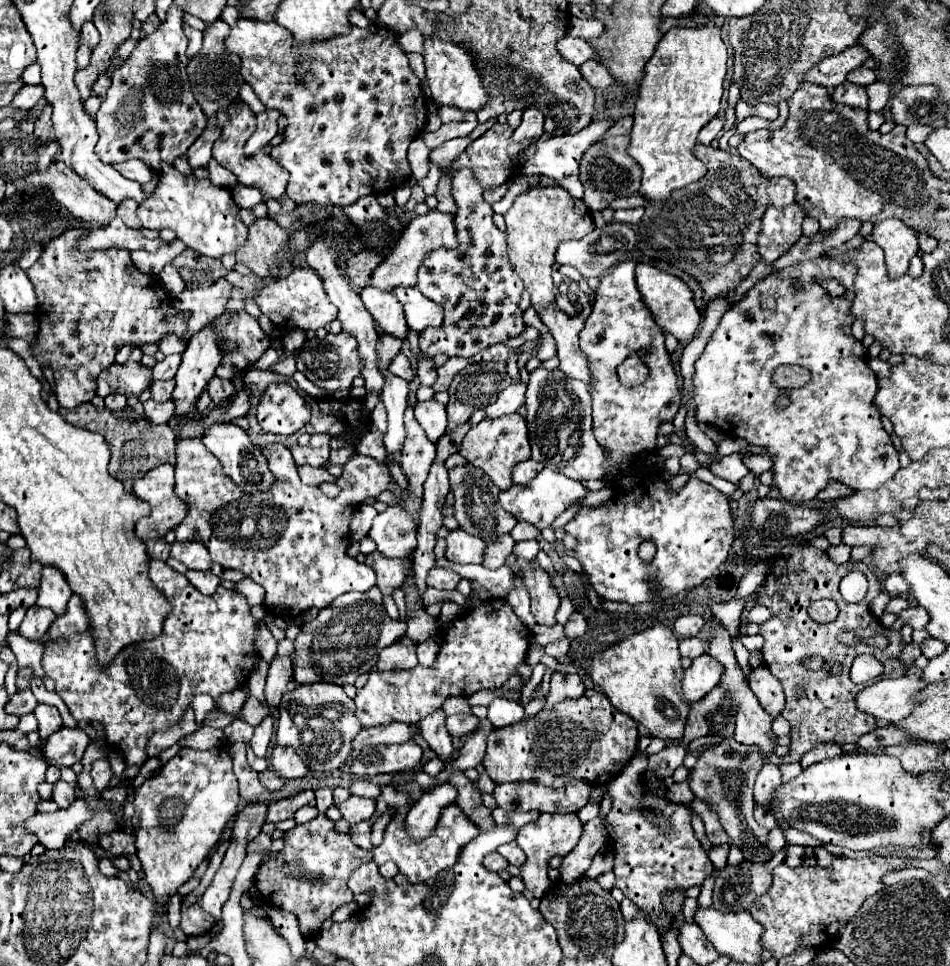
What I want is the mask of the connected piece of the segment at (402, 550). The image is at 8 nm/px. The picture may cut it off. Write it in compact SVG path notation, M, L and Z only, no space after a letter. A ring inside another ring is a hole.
M388 506L374 518L368 538L374 540L380 554L388 558L406 558L416 546L416 528L402 506Z

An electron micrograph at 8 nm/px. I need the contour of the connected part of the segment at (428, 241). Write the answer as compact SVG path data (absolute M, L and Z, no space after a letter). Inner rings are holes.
M432 210L424 216L414 218L406 230L402 232L400 240L388 254L388 260L384 260L372 274L370 286L376 286L380 290L394 290L396 286L414 286L416 284L416 272L420 264L424 262L424 256L438 248L456 248L458 240L454 234L454 218L450 214L442 214L438 210Z

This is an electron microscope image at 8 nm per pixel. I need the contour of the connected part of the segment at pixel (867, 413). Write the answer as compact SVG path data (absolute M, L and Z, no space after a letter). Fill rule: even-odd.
M818 258L770 274L754 284L748 294L722 316L708 346L696 360L692 384L682 386L682 402L696 410L698 422L706 422L720 434L724 430L726 436L744 438L748 444L766 448L772 456L772 486L780 490L782 500L794 500L796 504L816 498L830 480L848 484L854 490L876 490L892 480L900 468L898 452L892 446L890 434L884 432L880 412L874 406L878 378L866 364L868 350L852 336L852 302L846 294L830 298L828 292L814 282L816 276L836 278L846 288L846 294L852 294L856 268L830 258ZM780 364L798 364L806 368L810 372L810 382L796 390L778 390L772 384L772 372ZM780 396L788 396L790 404L786 408L776 406ZM846 472L860 482L846 482Z

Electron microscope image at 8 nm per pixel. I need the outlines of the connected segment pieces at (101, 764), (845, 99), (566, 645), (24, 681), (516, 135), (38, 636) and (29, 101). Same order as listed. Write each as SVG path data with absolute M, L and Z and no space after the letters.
M104 758L104 760L98 760L92 764L92 778L94 778L94 784L98 790L104 790L108 788L108 782L112 780L112 768L110 768L110 762Z
M844 82L836 86L832 92L832 98L834 102L840 102L852 108L868 108L868 96L866 96L864 86L856 86L852 82Z
M565 636L561 641L557 644L548 644L545 646L544 651L545 654L557 658L561 655L565 655L569 652L570 649L570 640Z
M20 668L20 670L18 670L18 676L16 676L16 690L18 690L18 692L28 690L32 678L34 678L32 668Z
M538 108L524 110L522 124L512 132L512 142L522 142L526 138L540 138L544 134L544 116Z
M32 606L26 612L26 616L24 616L24 620L18 628L18 634L24 636L24 638L30 638L30 640L42 640L54 618L56 616L52 614L52 610Z
M42 84L22 86L22 88L16 92L16 96L14 96L14 100L12 100L12 106L22 108L22 110L30 110L30 108L34 108L34 106L40 102L42 96L44 96L44 86L42 86Z

